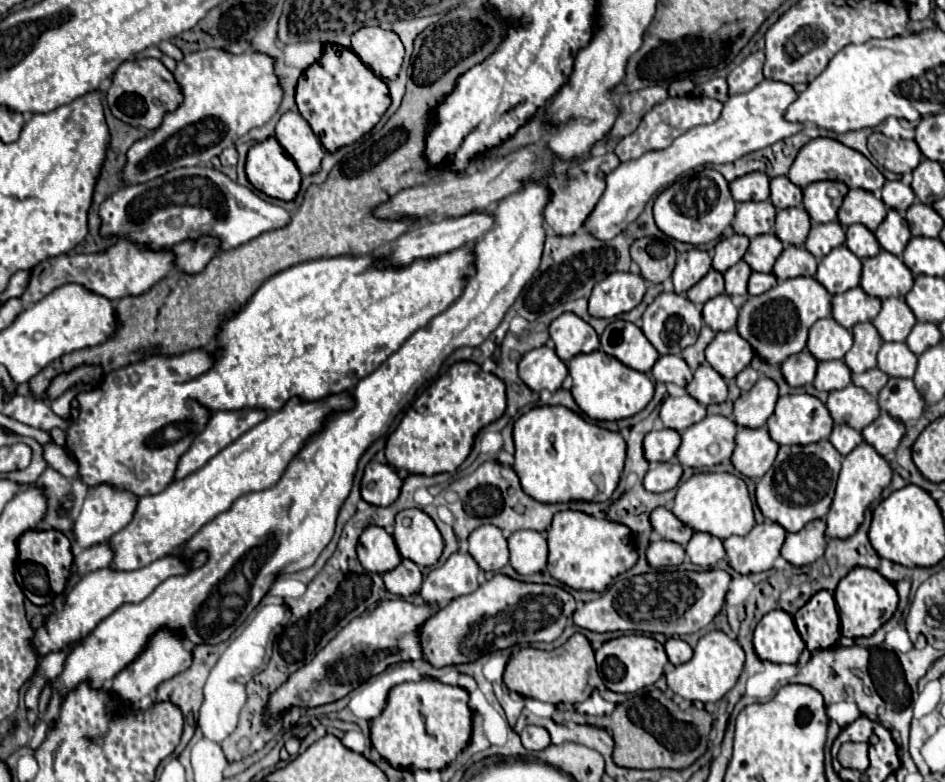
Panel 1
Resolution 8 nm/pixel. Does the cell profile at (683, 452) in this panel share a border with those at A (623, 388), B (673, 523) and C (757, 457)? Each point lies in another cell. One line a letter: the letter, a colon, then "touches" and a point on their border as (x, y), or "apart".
A: apart
B: apart
C: touches (734, 443)

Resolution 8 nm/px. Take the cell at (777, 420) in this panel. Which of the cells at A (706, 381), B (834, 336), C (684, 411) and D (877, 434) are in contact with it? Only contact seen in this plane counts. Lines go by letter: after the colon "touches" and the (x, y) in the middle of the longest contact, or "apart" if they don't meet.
A: apart
B: apart
C: apart
D: apart

